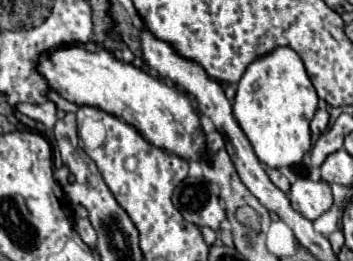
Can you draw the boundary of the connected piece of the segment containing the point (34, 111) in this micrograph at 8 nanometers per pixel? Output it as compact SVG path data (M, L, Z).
M18 103L16 109L36 121L42 121L46 127L54 127L56 123L56 111L54 111L54 103L42 103L42 105L34 105L34 103Z

